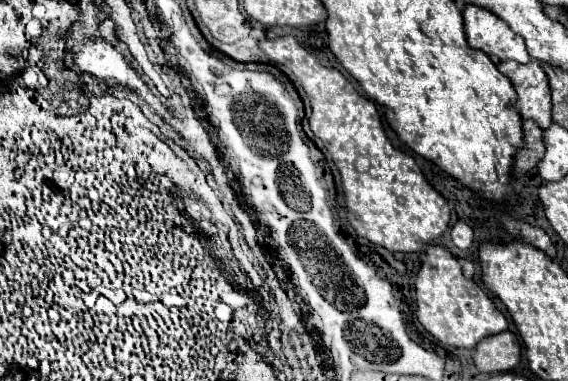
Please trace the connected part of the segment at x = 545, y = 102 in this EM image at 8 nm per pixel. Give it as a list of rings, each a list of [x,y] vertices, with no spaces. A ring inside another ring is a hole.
[[[501,61],[497,69],[507,75],[519,95],[517,109],[523,119],[533,119],[539,127],[547,129],[551,119],[551,89],[543,67],[537,61],[521,65],[517,61]]]

